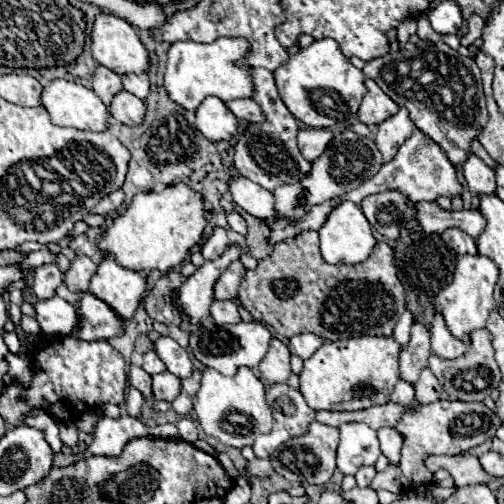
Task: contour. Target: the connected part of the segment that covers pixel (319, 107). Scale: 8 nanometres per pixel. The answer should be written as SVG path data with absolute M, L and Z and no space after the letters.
M332 38L316 40L308 48L290 56L276 72L276 86L296 120L310 128L348 128L352 126L360 102L366 94L364 72L354 68L352 62L342 54L340 46Z

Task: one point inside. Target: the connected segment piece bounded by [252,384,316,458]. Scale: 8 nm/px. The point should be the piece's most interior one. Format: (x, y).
(292, 416)

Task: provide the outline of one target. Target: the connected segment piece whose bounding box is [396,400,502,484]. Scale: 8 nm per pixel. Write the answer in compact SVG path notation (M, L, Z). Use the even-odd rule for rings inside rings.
M436 402L418 406L416 412L408 412L400 424L396 424L396 430L404 434L404 446L402 446L402 460L400 468L410 484L430 484L432 474L422 464L428 454L458 454L472 446L478 446L486 440L492 440L496 436L496 430L502 426L500 418L494 410L490 410L484 402Z

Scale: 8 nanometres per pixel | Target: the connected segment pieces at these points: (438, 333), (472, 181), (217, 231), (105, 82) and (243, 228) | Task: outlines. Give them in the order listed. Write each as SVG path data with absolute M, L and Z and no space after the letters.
M436 312L434 320L432 320L432 330L430 330L430 340L432 340L432 352L444 360L454 360L458 356L462 356L468 346L460 340L456 340L446 324L444 324L444 318L440 316L440 312Z
M474 154L464 164L464 178L466 178L468 190L472 194L472 206L474 208L480 206L480 196L482 194L494 194L494 190L496 190L494 172Z
M214 228L212 236L202 246L202 256L204 256L204 260L214 260L214 258L222 256L228 246L230 246L230 240L228 240L226 230L224 228Z
M98 66L96 74L92 78L92 90L104 100L104 104L110 104L112 98L122 90L120 76L104 66Z
M228 212L226 214L228 216L228 224L230 224L230 228L232 230L236 230L236 232L240 232L240 234L248 234L248 226L246 226L246 220L238 214L238 212Z

